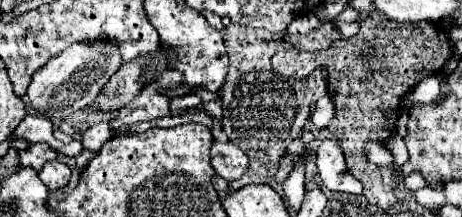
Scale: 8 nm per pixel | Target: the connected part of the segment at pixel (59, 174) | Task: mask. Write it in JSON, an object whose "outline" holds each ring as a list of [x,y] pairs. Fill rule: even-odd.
{"outline":[[[55,158],[55,160],[51,160],[51,162],[45,162],[43,170],[39,170],[39,178],[43,180],[43,184],[45,184],[49,190],[67,186],[69,176],[71,176],[71,168],[69,168],[61,158]]]}

